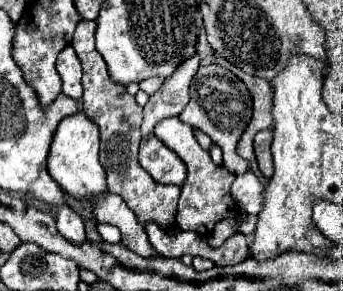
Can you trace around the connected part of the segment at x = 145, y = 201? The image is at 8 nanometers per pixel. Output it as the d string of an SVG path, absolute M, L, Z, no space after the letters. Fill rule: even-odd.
M84 20L78 24L74 38L72 38L72 48L76 50L84 76L82 76L82 86L84 86L84 96L82 96L82 108L88 114L90 120L96 122L100 128L100 162L106 170L106 184L108 192L118 194L126 200L126 204L134 210L138 216L138 222L142 226L154 222L162 230L170 232L176 228L176 206L180 198L180 186L176 184L158 184L140 164L138 164L138 146L140 146L140 124L142 124L142 108L136 104L134 96L126 92L124 86L116 84L106 70L106 62L94 48L94 32L96 32L96 22Z

